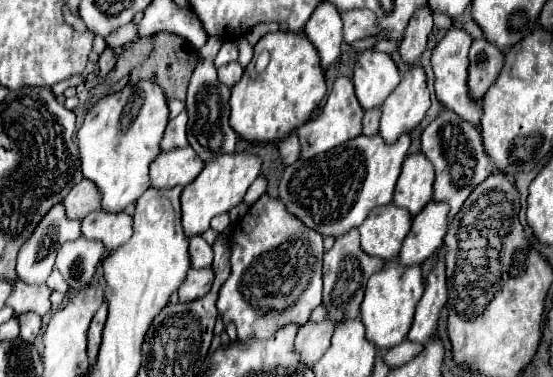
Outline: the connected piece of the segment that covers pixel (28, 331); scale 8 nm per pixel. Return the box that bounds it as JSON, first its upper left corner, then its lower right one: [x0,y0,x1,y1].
[18,312,42,342]

